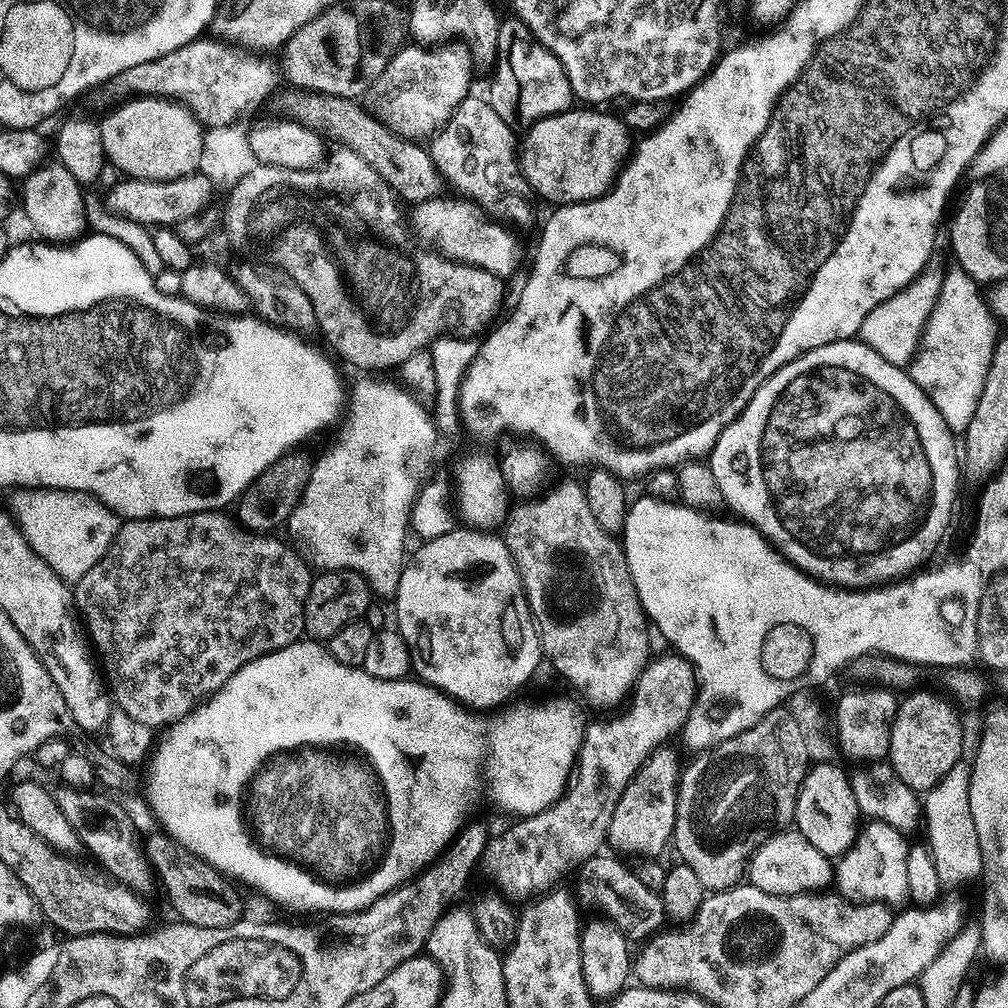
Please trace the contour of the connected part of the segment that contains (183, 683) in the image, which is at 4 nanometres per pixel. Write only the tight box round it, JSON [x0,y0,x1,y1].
[74,512,314,730]

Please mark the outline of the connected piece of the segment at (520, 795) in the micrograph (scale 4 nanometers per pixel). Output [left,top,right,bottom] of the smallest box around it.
[492,700,585,818]

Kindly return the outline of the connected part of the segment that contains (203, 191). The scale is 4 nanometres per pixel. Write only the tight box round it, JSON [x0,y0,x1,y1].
[111,174,214,226]

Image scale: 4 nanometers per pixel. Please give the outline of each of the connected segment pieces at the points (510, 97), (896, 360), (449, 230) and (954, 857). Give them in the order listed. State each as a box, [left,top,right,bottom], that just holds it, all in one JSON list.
[[486,18,574,130],[858,254,946,367],[415,199,516,276],[922,762,984,888]]

